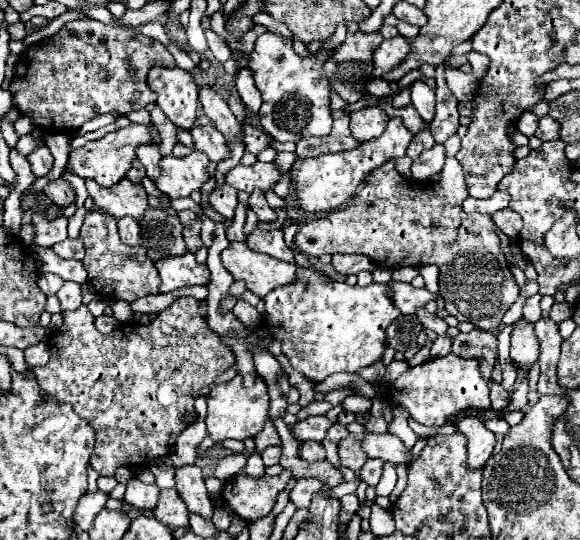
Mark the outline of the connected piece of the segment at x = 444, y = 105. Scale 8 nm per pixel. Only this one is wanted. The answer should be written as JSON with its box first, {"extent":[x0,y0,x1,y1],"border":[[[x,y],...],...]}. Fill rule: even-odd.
{"extent":[428,65,460,143],"border":[[[438,65],[436,67],[436,117],[434,121],[428,125],[436,143],[444,143],[448,137],[452,137],[460,123],[458,123],[458,109],[456,109],[458,101],[456,97],[450,93],[446,81],[444,81],[444,67]]]}

